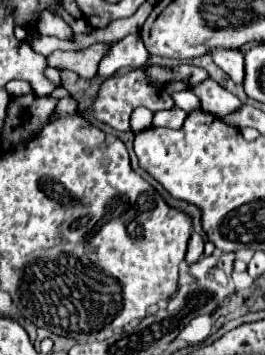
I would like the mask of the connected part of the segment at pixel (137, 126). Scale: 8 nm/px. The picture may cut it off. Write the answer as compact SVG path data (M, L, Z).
M136 108L134 110L134 114L132 114L132 132L134 134L138 132L142 132L142 130L146 130L146 128L150 128L152 126L152 112L150 110L144 110L144 108Z

